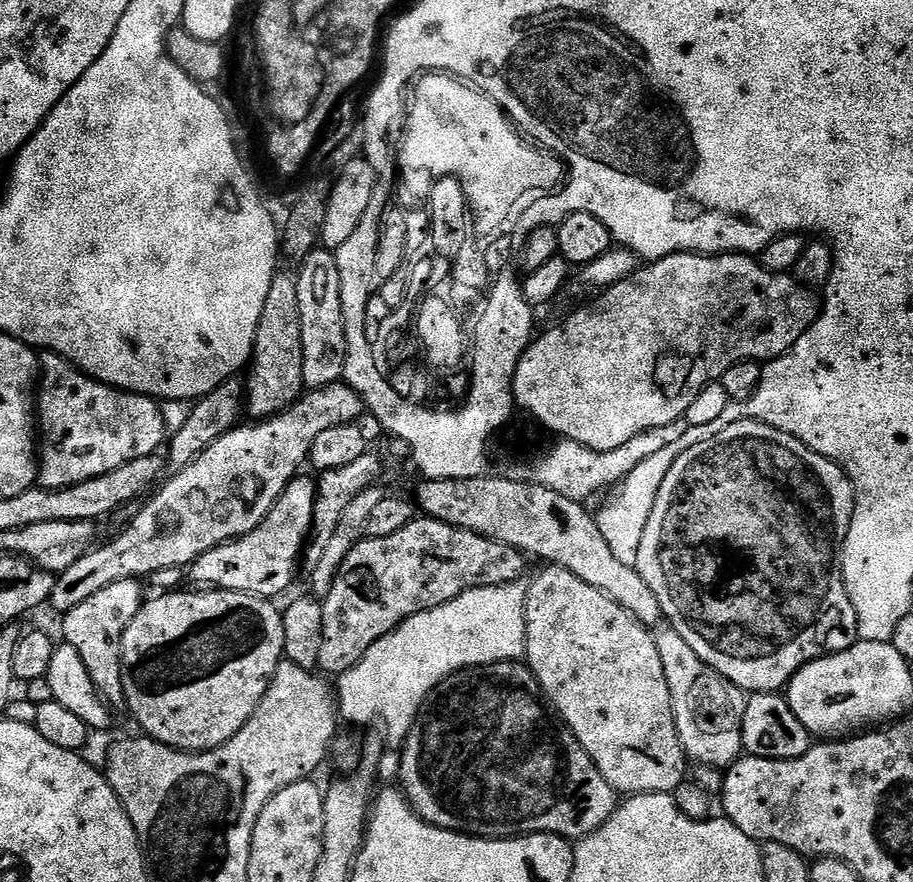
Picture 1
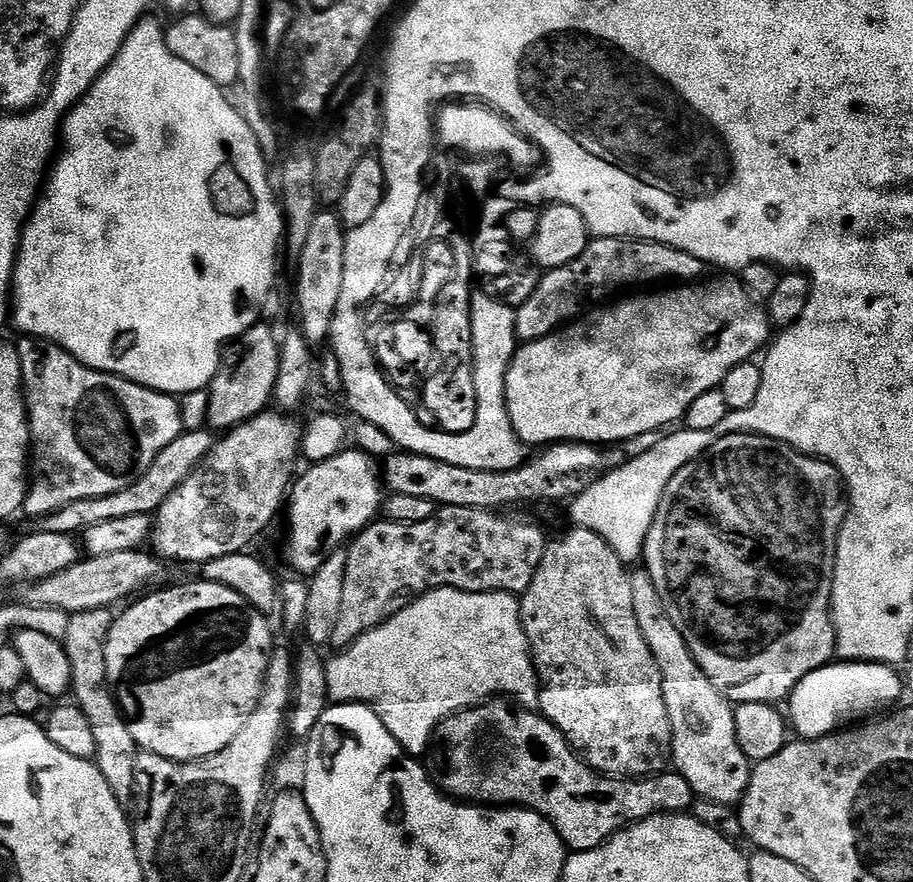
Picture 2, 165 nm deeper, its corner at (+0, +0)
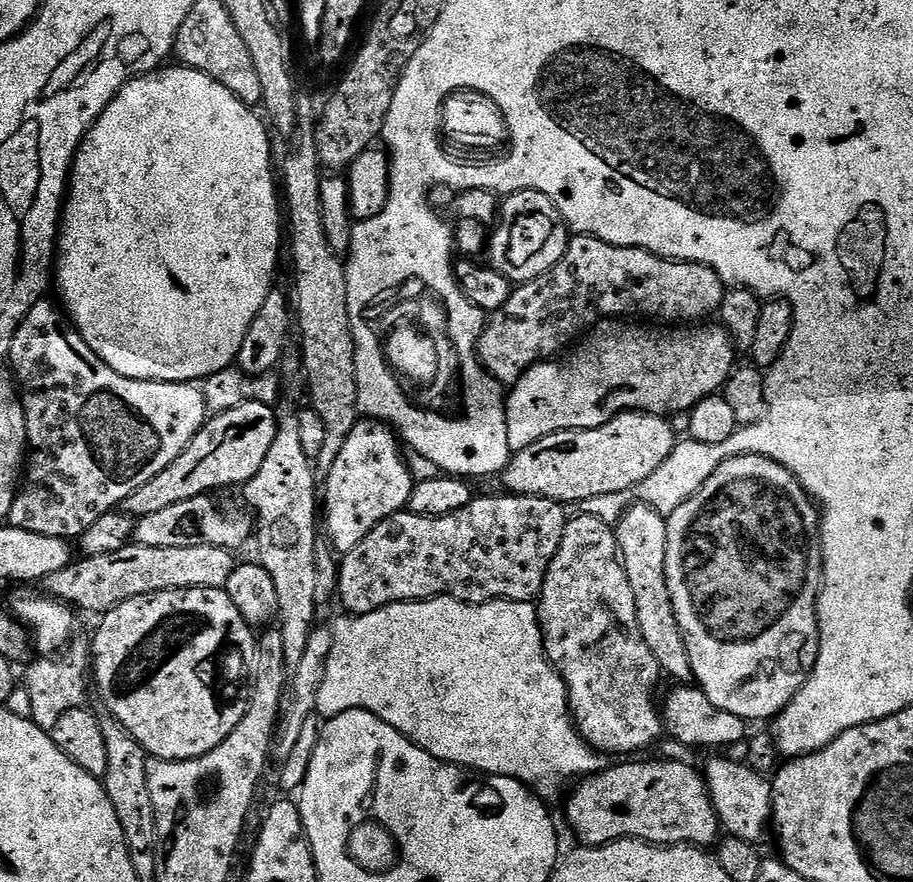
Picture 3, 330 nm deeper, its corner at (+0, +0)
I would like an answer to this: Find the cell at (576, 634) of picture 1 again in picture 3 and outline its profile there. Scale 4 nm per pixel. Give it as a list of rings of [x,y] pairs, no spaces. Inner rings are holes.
[[[573,515],[564,528],[562,534],[562,546],[558,546],[558,554],[550,562],[546,570],[544,585],[538,597],[538,615],[540,618],[540,629],[544,635],[544,653],[548,655],[548,661],[552,667],[560,673],[564,679],[564,685],[568,688],[568,704],[571,708],[572,718],[576,729],[583,737],[589,747],[609,757],[628,758],[631,752],[640,752],[648,748],[661,735],[665,735],[666,729],[662,719],[661,709],[658,707],[658,696],[656,700],[656,687],[660,684],[662,673],[658,658],[650,654],[650,646],[646,646],[646,638],[642,638],[642,630],[638,626],[638,610],[634,607],[634,590],[630,590],[630,578],[626,578],[624,563],[620,560],[620,547],[616,541],[616,533],[613,525],[607,524],[597,516]]]

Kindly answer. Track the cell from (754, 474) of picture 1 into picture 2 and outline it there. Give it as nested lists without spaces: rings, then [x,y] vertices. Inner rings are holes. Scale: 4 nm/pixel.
[[[750,432],[722,436],[717,444],[710,446],[708,452],[703,452],[699,458],[678,470],[666,486],[660,509],[645,539],[642,564],[650,574],[674,626],[678,626],[686,638],[692,657],[733,705],[750,702],[779,705],[787,701],[806,674],[833,663],[836,656],[836,628],[832,624],[832,579],[836,565],[836,540],[848,517],[849,507],[846,485],[833,464],[815,456],[805,456],[797,448],[791,448],[780,440]]]

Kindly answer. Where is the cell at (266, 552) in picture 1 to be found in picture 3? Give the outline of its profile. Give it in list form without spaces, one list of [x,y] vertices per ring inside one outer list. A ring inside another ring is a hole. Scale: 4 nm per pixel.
[[[361,418],[356,421],[342,454],[326,473],[328,485],[322,488],[322,524],[328,527],[327,539],[337,553],[354,550],[370,530],[386,518],[405,511],[412,493],[414,475],[400,453],[401,441],[387,424]]]

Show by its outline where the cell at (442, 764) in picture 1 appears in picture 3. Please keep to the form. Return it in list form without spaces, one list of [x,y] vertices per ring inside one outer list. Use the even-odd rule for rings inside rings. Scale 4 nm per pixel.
[[[644,760],[641,764],[620,762],[617,768],[605,767],[595,775],[583,777],[575,785],[572,797],[568,800],[568,824],[572,832],[588,848],[603,849],[606,844],[632,841],[657,846],[708,846],[718,840],[716,831],[722,825],[716,817],[716,807],[712,805],[712,796],[708,793],[705,777],[700,776],[688,764],[680,760]]]

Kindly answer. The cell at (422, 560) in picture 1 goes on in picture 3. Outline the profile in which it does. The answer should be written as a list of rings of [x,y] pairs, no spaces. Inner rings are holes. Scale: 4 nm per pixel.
[[[477,495],[465,508],[449,516],[430,518],[429,516],[416,516],[413,512],[405,510],[386,518],[374,530],[370,530],[370,534],[366,534],[366,538],[362,538],[362,542],[358,542],[358,546],[354,546],[354,550],[343,553],[342,559],[339,561],[338,600],[344,603],[343,611],[355,617],[365,616],[391,604],[407,604],[413,600],[434,600],[437,596],[451,596],[453,600],[461,600],[463,604],[488,604],[491,600],[513,600],[515,604],[533,603],[539,597],[546,578],[546,570],[550,566],[554,554],[558,554],[558,546],[562,546],[562,534],[570,516],[569,513],[564,513],[567,512],[565,505],[553,500],[537,496],[503,495]]]

